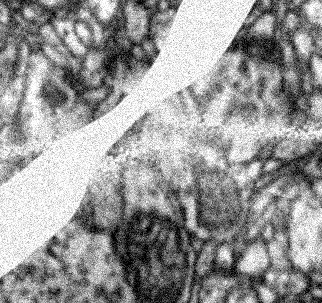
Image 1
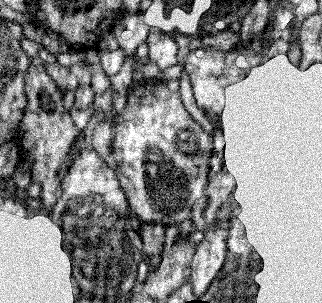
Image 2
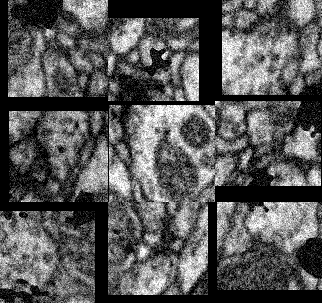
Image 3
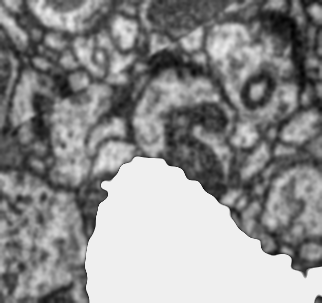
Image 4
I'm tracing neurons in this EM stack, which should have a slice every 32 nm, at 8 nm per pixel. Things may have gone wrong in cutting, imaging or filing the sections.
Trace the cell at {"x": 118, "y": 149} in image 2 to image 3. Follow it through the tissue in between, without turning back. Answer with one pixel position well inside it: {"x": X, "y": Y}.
{"x": 174, "y": 142}

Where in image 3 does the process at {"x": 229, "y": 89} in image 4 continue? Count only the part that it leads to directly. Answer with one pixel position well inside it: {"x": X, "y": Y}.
{"x": 245, "y": 67}

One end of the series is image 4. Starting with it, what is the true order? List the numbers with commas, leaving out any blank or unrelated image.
4, 1, 2, 3

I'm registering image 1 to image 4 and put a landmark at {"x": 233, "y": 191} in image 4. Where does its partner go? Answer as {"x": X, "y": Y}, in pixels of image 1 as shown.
{"x": 256, "y": 221}

